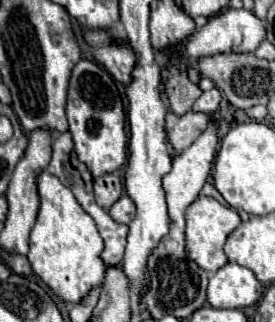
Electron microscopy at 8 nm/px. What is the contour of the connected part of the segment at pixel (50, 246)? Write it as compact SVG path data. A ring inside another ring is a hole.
M47 170L39 174L39 216L31 230L29 262L33 272L53 290L57 298L69 304L79 304L93 288L105 280L105 262L101 258L103 238L95 226L95 220L81 208L73 192L61 184L61 180Z

